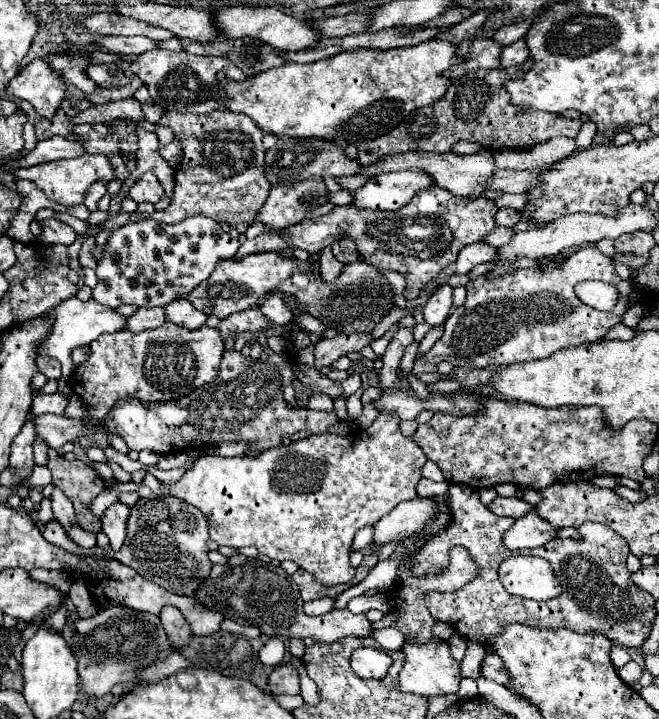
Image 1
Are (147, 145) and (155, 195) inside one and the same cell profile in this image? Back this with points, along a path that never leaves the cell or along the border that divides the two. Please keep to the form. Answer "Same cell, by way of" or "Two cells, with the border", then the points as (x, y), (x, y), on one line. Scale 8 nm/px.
Two cells, with the border (129, 196), (134, 183), (147, 172), (152, 172), (156, 175), (161, 186), (164, 188), (165, 194)

